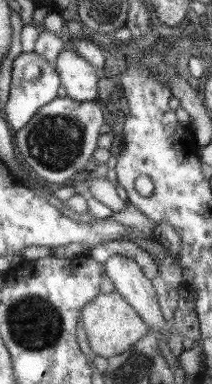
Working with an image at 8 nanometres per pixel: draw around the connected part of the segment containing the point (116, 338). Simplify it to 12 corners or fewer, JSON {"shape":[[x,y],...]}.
{"shape":[[115,291],[83,307],[93,353],[129,353],[150,330]]}

